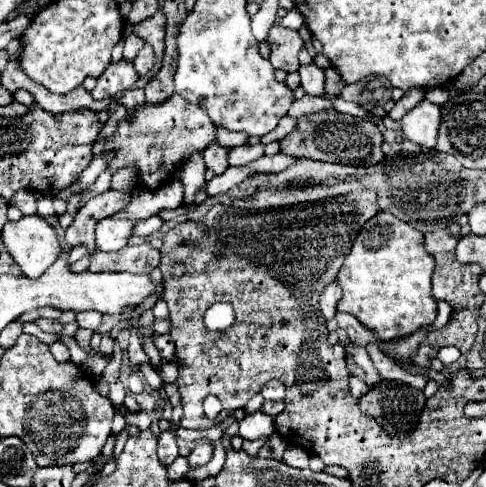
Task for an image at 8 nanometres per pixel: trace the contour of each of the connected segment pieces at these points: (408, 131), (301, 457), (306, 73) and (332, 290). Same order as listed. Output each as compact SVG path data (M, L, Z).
M422 101L418 103L408 115L404 115L402 119L402 131L404 137L414 141L416 145L424 147L424 149L434 149L436 147L436 139L438 139L438 127L440 127L440 105L434 105L430 101Z
M290 445L288 451L284 453L284 463L290 465L290 467L298 467L298 469L304 469L308 467L308 459L310 459L310 453L302 447L296 447L296 445Z
M314 63L300 67L300 77L302 77L302 87L308 95L314 97L322 97L326 93L324 89L324 71L320 67L316 67Z
M334 281L320 295L320 309L324 319L332 319L336 315L336 305L340 299L342 299L342 291L340 291L340 285Z

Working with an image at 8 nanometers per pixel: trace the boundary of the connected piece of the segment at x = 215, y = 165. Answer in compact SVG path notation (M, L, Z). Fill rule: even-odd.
M214 142L208 147L208 151L203 152L206 167L208 167L214 175L220 175L220 173L224 173L224 171L228 169L228 151L230 151L230 149Z

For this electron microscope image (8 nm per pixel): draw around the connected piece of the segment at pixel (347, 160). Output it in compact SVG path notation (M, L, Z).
M328 109L328 111L300 117L298 127L280 143L282 143L282 153L294 155L300 159L304 157L304 159L330 161L330 163L340 163L340 165L370 167L370 165L380 165L384 161L382 141L384 137L374 127L374 123Z

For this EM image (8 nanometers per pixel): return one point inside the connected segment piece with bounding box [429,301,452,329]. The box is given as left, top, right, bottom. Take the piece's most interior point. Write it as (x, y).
(444, 310)

